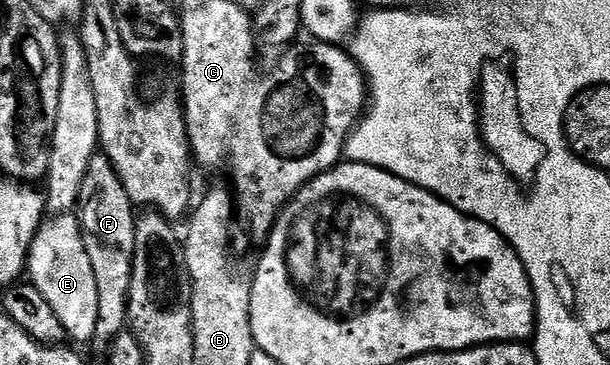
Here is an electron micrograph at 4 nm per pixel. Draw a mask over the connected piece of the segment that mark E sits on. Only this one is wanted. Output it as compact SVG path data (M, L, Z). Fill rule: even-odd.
M71 212L52 217L50 221L35 233L31 252L27 256L26 273L29 278L31 274L30 281L41 292L41 296L49 300L49 308L57 312L57 320L61 320L67 338L90 343L97 328L97 280L93 276L93 264L89 264L89 252L85 252L83 228L80 219Z

